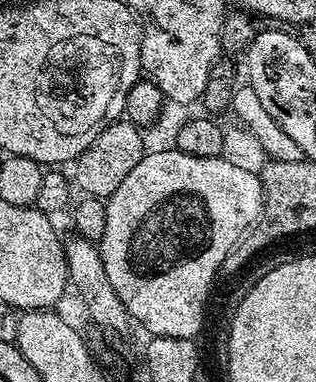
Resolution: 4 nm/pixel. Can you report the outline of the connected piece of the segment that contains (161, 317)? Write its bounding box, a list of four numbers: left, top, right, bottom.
[100,149,262,339]

